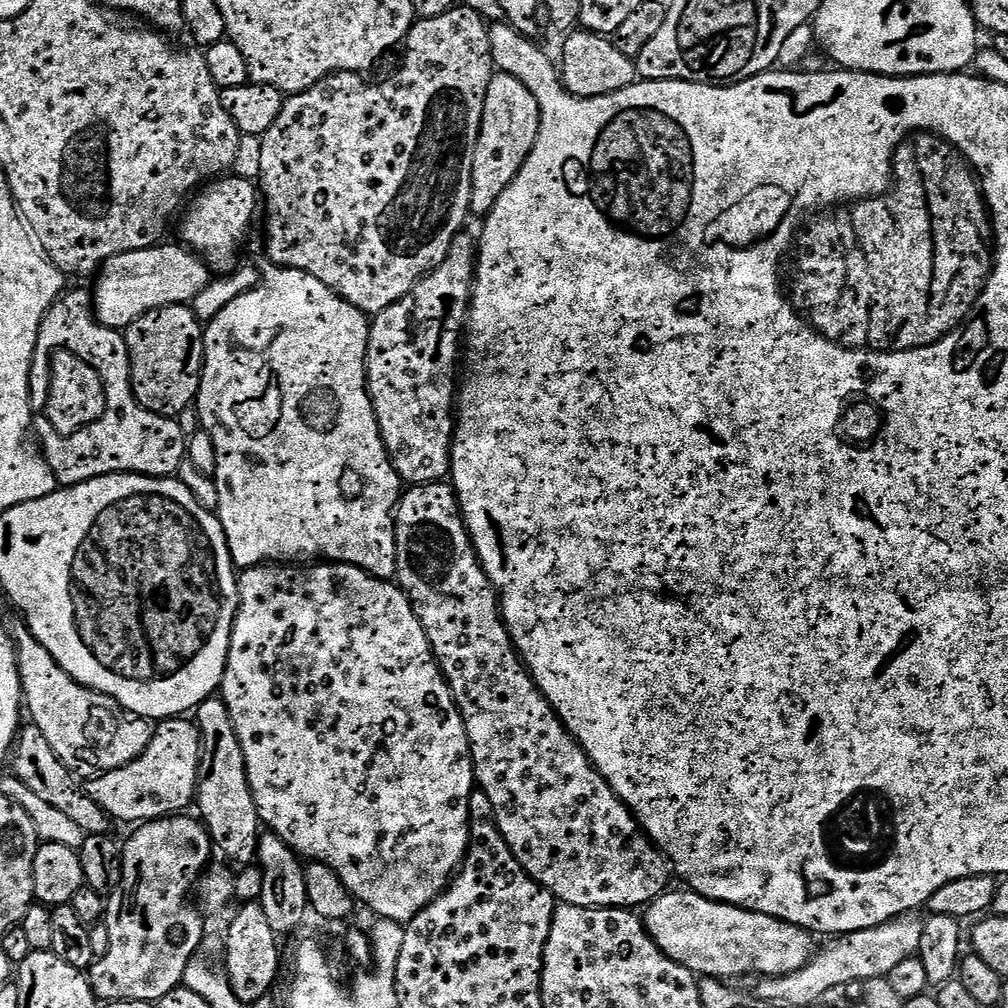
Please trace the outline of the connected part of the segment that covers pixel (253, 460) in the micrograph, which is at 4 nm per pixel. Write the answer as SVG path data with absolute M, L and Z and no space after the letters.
M275 266L269 267L269 269L269 272L265 271L263 273L259 286L251 288L246 294L242 294L238 298L234 298L234 302L230 302L230 306L226 306L226 310L218 313L213 320L207 321L204 329L204 372L200 376L200 392L196 395L194 401L194 411L198 417L199 427L203 431L208 432L213 440L214 450L217 451L217 470L215 475L222 481L222 488L226 493L220 497L218 515L228 539L228 549L232 555L232 563L240 570L257 566L268 566L273 562L353 564L362 570L366 570L371 576L378 577L380 580L392 580L396 575L396 521L394 513L402 495L402 481L400 475L396 472L396 467L392 464L391 458L388 457L388 447L384 445L376 411L372 405L372 398L368 394L368 370L366 365L368 363L369 317L365 313L358 311L350 302L343 300L338 294L334 294L334 290L330 290L330 286L326 286L326 282L314 278L314 274L306 274L302 270L294 270L293 268L277 268Z

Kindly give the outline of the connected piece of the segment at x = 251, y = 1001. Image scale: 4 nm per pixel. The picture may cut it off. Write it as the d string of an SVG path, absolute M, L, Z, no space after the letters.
M248 902L233 918L225 931L224 969L234 990L235 997L245 1006L254 1006L265 999L273 986L280 968L278 934L269 924L269 916L258 902Z

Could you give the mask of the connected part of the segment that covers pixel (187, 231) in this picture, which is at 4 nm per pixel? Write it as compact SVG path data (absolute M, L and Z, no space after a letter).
M235 174L211 181L189 203L182 224L181 239L211 265L226 264L245 240L257 204L259 206L260 196L253 181Z

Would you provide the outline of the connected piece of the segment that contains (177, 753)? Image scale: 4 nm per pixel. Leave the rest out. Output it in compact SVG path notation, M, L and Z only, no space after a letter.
M168 717L153 729L151 742L138 759L87 781L87 793L115 821L141 824L185 811L195 801L200 776L199 725L187 717Z

